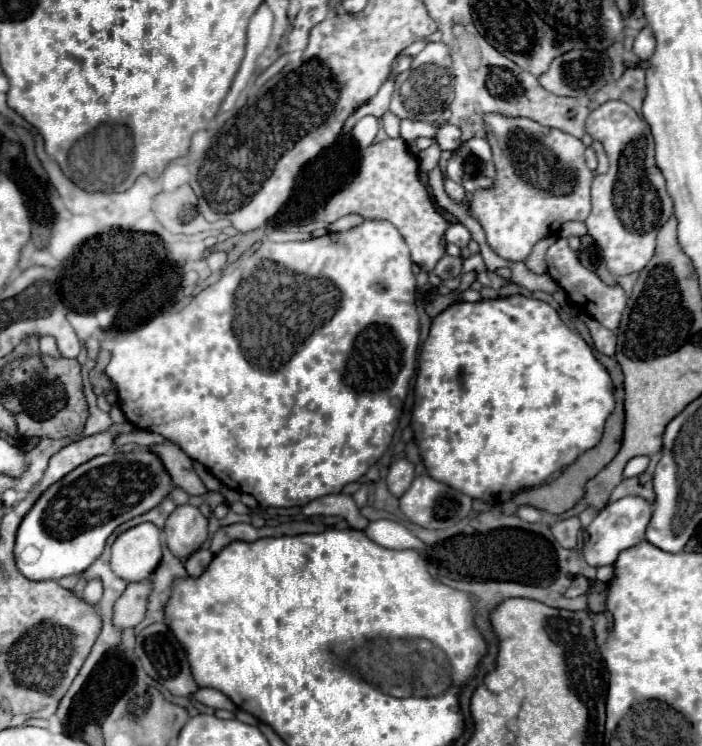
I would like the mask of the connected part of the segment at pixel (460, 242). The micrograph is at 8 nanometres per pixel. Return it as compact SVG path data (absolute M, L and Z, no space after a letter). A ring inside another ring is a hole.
M453 223L453 225L447 229L445 239L447 239L447 243L455 243L457 247L463 249L463 247L467 247L467 243L471 241L471 233L467 231L465 225L461 225L461 223Z

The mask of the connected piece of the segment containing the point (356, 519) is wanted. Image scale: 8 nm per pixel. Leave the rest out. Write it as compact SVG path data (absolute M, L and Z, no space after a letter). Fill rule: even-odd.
M343 493L325 495L325 497L319 497L319 499L311 501L311 503L307 503L303 507L303 515L307 515L307 517L313 517L313 515L337 515L337 517L347 519L347 523L353 529L365 529L369 525L369 521L359 513L359 507L355 505L353 497L343 495Z

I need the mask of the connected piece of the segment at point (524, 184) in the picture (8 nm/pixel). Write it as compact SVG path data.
M483 115L487 141L491 143L495 159L495 183L489 189L477 191L470 205L471 215L479 219L487 233L489 247L503 259L523 261L531 253L533 245L543 239L559 233L559 227L565 221L585 221L591 211L591 181L593 171L585 165L585 145L581 139L551 127L543 127L533 119L507 119L505 115Z

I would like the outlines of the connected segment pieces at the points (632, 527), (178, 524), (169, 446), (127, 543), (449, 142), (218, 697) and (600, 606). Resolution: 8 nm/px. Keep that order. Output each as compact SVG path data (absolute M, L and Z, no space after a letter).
M623 497L615 503L609 503L605 509L601 509L601 513L591 521L591 525L585 531L583 537L585 561L593 567L613 565L621 551L645 539L645 529L649 525L649 519L651 519L651 505L641 497Z
M181 505L177 507L167 523L165 523L165 535L167 535L167 547L169 551L185 561L195 551L201 549L201 545L207 539L207 519L201 515L201 511L193 505Z
M165 441L163 445L155 445L151 449L163 459L163 465L169 471L169 475L177 487L181 487L189 495L207 493L207 487L203 485L203 481L199 479L199 475L193 469L193 459L191 457L187 459L187 453L179 445Z
M141 523L121 533L111 547L111 569L125 583L145 581L161 561L159 529L153 523Z
M445 123L441 125L439 133L435 135L435 141L441 145L441 149L449 149L449 151L455 151L463 141L461 141L461 131L459 127L451 125L451 123Z
M199 689L195 693L195 699L213 707L213 709L227 709L227 711L237 711L235 703L231 703L231 699L227 695L223 695L217 689Z
M595 581L593 587L587 591L587 605L589 611L599 613L605 609L605 595L607 595L607 585L601 581Z

